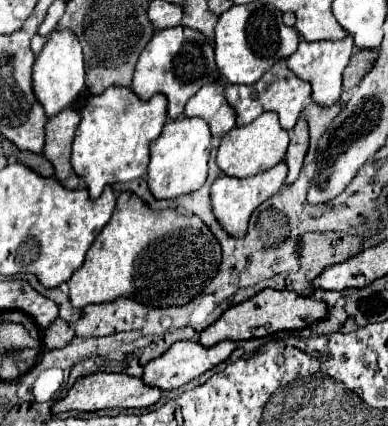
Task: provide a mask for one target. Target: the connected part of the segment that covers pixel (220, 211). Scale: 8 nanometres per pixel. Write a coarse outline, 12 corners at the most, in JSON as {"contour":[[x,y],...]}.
{"contour":[[288,167],[212,183],[212,209],[230,235],[286,181]]}

